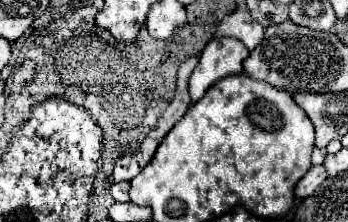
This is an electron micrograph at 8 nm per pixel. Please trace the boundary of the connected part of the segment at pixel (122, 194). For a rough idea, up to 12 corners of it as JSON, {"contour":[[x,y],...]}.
{"contour":[[113,183],[111,195],[119,203],[129,201],[129,183]]}

